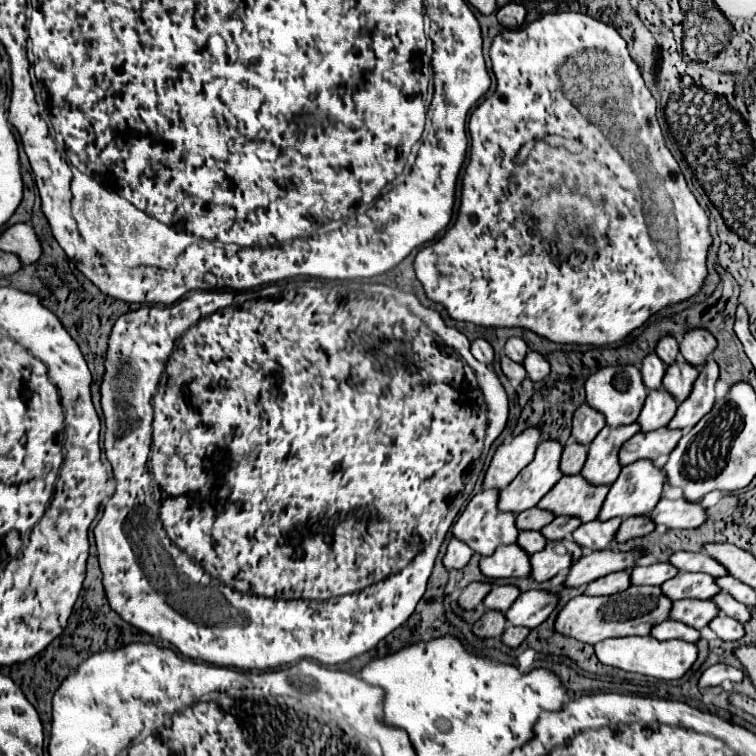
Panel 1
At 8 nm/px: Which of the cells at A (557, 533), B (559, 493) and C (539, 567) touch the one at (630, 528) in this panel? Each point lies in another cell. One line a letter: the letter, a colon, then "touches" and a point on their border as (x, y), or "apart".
A: apart
B: apart
C: apart

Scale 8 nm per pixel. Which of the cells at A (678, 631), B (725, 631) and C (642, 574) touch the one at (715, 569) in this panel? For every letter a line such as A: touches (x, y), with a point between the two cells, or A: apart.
A: apart
B: apart
C: touches (673, 565)

